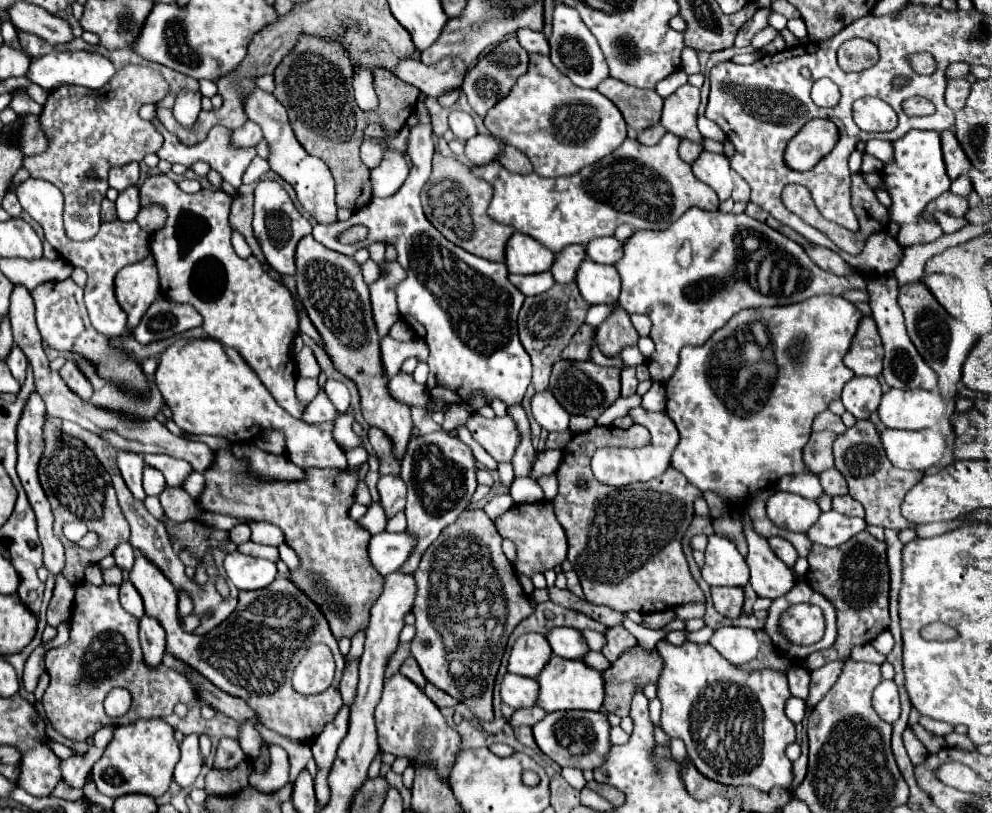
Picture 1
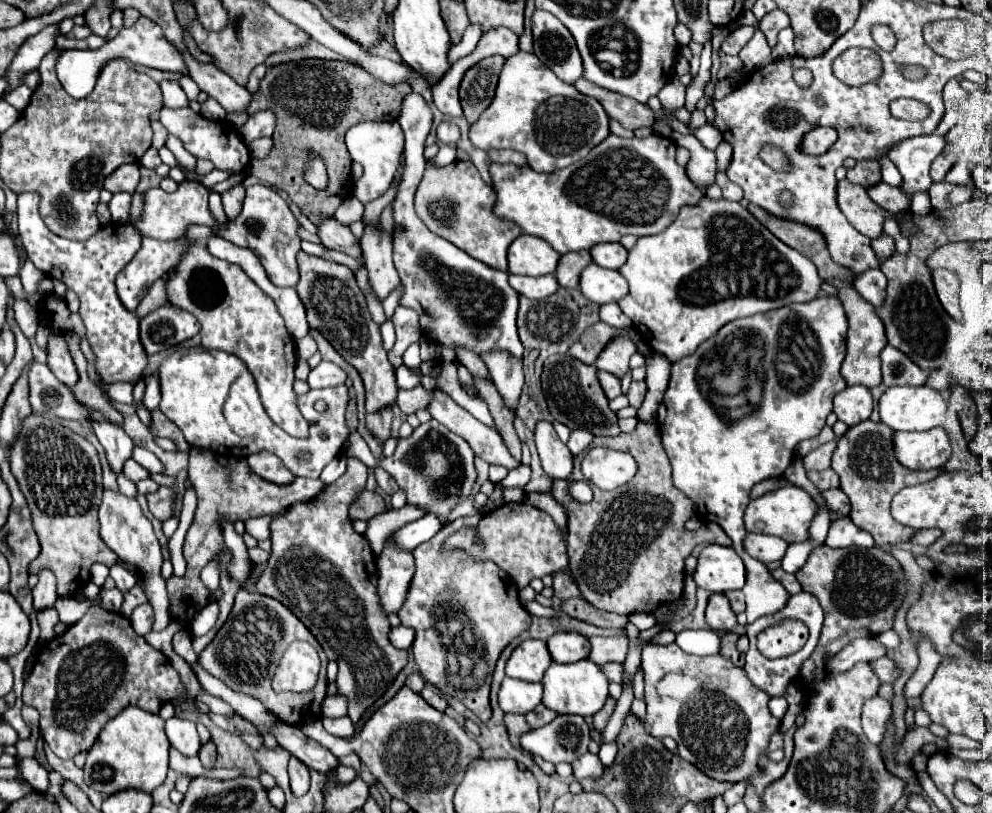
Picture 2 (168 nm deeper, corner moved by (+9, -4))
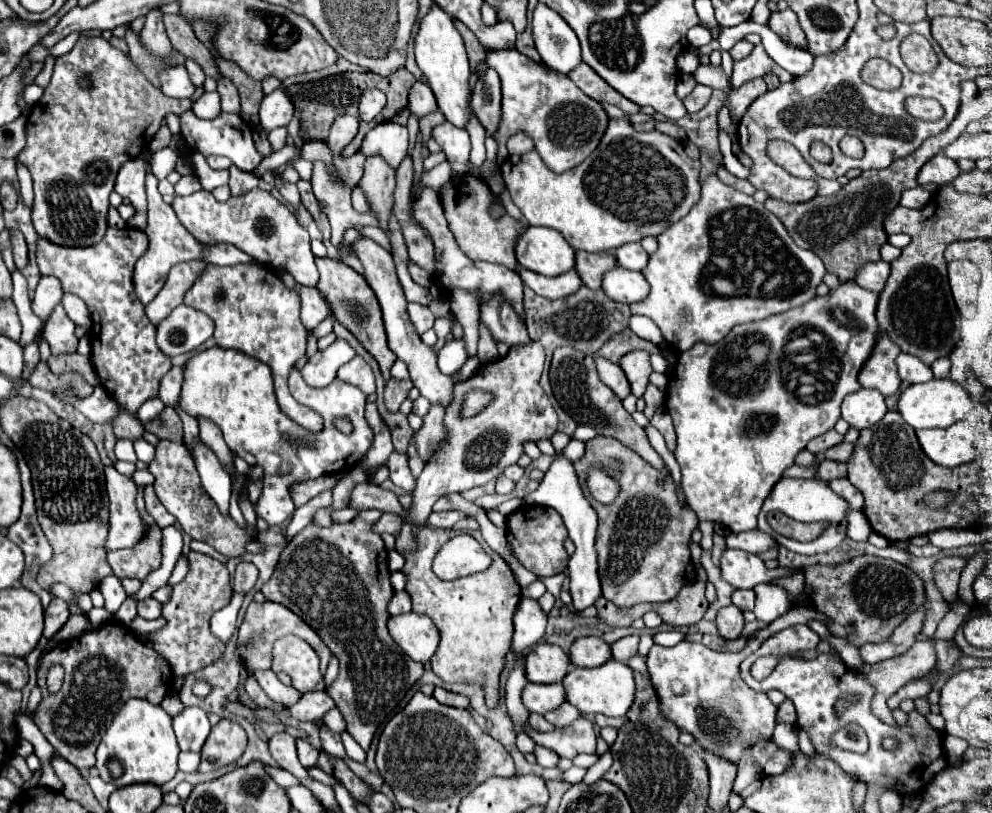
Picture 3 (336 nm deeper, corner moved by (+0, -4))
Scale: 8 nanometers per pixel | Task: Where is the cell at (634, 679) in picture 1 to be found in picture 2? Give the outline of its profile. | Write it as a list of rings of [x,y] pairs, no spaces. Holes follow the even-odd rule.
[[[609,698],[607,704],[605,704],[605,708],[593,716],[593,728],[595,728],[595,730],[603,730],[603,728],[605,728],[607,720],[609,720],[611,714],[613,714],[613,708],[615,708],[615,700]]]

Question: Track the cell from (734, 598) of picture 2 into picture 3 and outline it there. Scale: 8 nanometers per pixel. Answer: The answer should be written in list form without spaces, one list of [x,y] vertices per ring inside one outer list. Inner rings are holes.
[[[736,590],[732,594],[732,604],[736,604],[742,612],[754,608],[754,590]]]

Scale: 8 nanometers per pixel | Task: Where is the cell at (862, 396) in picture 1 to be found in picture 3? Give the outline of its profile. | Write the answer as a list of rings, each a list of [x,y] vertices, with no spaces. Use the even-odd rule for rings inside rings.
[[[864,390],[850,394],[842,402],[842,418],[856,430],[864,430],[880,422],[886,414],[884,396],[878,390]]]

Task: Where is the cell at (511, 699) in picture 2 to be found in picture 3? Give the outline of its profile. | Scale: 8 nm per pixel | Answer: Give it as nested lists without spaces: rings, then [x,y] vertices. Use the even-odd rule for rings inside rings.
[[[528,682],[522,690],[522,702],[530,712],[546,714],[556,710],[558,704],[564,702],[562,684],[532,684]]]

